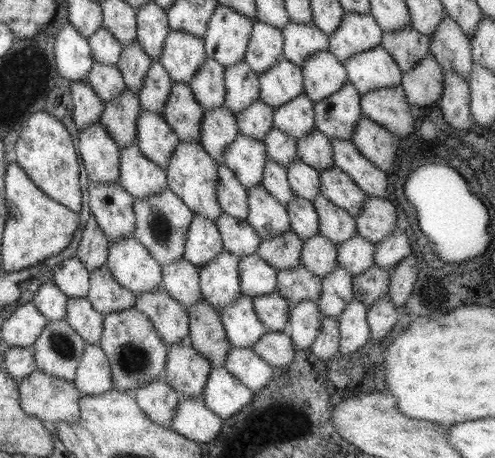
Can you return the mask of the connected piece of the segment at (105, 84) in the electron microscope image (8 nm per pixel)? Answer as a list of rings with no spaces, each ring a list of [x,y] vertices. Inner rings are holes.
[[[95,60],[91,71],[89,71],[87,81],[95,89],[95,93],[102,99],[104,104],[118,98],[121,91],[126,87],[118,65],[106,65]]]

